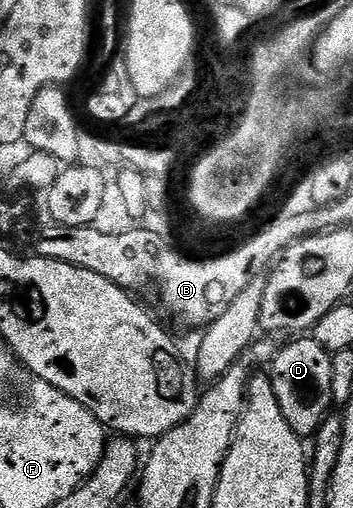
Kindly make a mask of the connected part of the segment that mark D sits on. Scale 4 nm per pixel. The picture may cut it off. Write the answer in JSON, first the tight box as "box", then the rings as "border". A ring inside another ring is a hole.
{"box":[270,336,333,440],"border":[[[300,336],[289,346],[281,345],[270,359],[270,377],[274,396],[278,396],[278,408],[286,416],[286,424],[302,440],[315,435],[324,419],[333,413],[332,401],[332,355],[319,346],[311,336]]]}

